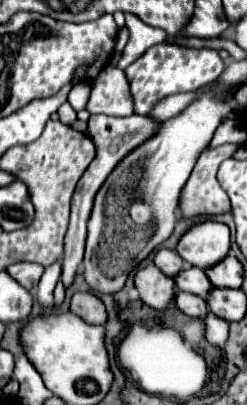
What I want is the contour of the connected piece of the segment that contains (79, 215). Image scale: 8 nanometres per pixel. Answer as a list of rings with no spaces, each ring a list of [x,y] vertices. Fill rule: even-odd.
[[[91,115],[89,117],[89,129],[87,135],[95,141],[97,145],[97,157],[93,159],[93,165],[85,171],[85,177],[81,177],[75,193],[73,193],[73,203],[71,203],[71,221],[69,221],[69,231],[65,235],[65,257],[63,257],[63,273],[61,281],[67,287],[73,285],[73,279],[79,271],[79,265],[83,261],[83,251],[85,251],[85,235],[87,235],[87,221],[89,213],[93,209],[93,199],[101,185],[107,181],[107,177],[113,173],[113,169],[139,145],[149,141],[157,129],[161,127],[161,121],[149,117],[149,115],[131,115],[131,117],[109,117],[109,115]]]

